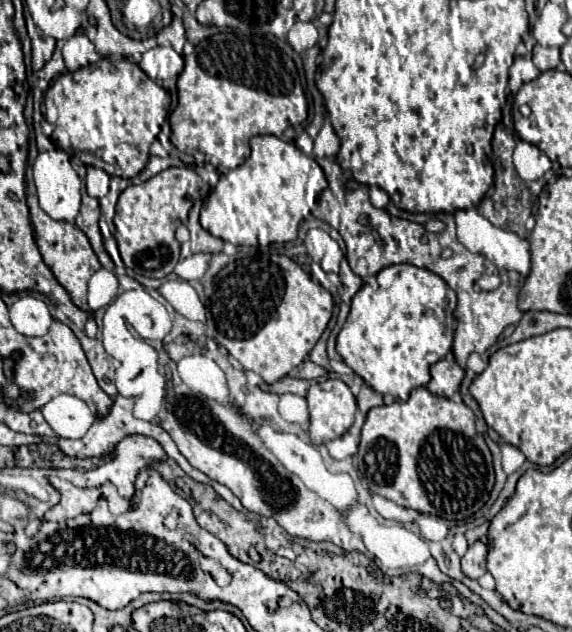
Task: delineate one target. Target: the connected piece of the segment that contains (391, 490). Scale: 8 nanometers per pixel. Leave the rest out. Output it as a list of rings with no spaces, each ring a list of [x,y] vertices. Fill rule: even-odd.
[[[418,387],[406,401],[394,401],[392,405],[380,405],[370,409],[360,433],[358,467],[368,481],[368,489],[378,493],[396,505],[440,515],[448,521],[464,521],[472,517],[486,501],[494,487],[492,455],[482,435],[476,433],[476,417],[464,403],[454,403],[448,397],[436,397],[426,387]]]

